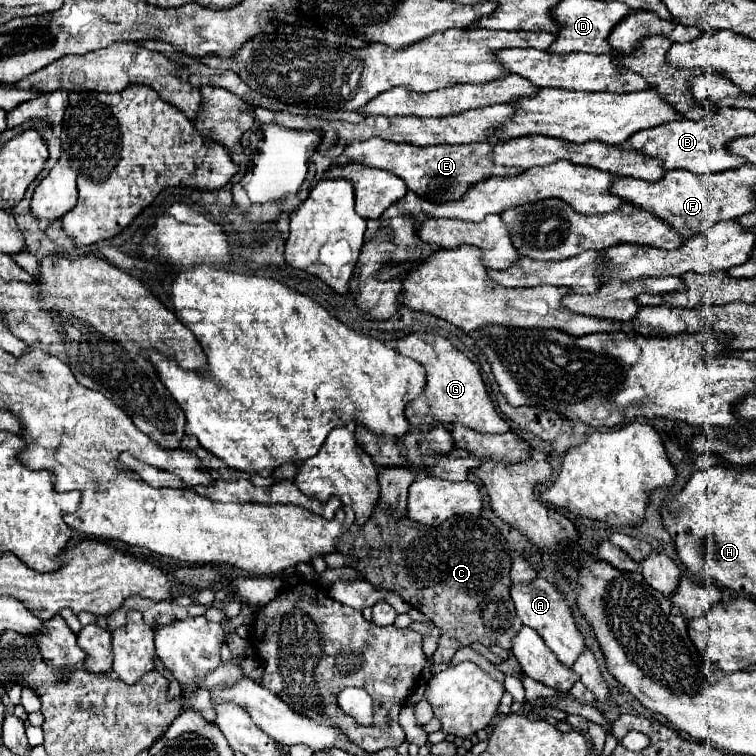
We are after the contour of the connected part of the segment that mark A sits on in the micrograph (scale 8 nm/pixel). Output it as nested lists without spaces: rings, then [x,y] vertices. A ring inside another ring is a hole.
[[[543,577],[533,579],[531,583],[513,583],[511,585],[511,599],[515,603],[517,617],[523,621],[523,625],[535,629],[547,643],[547,647],[563,661],[565,665],[573,665],[573,661],[579,657],[581,649],[585,647],[583,635],[575,625],[575,619],[571,615],[571,609],[563,595]]]

